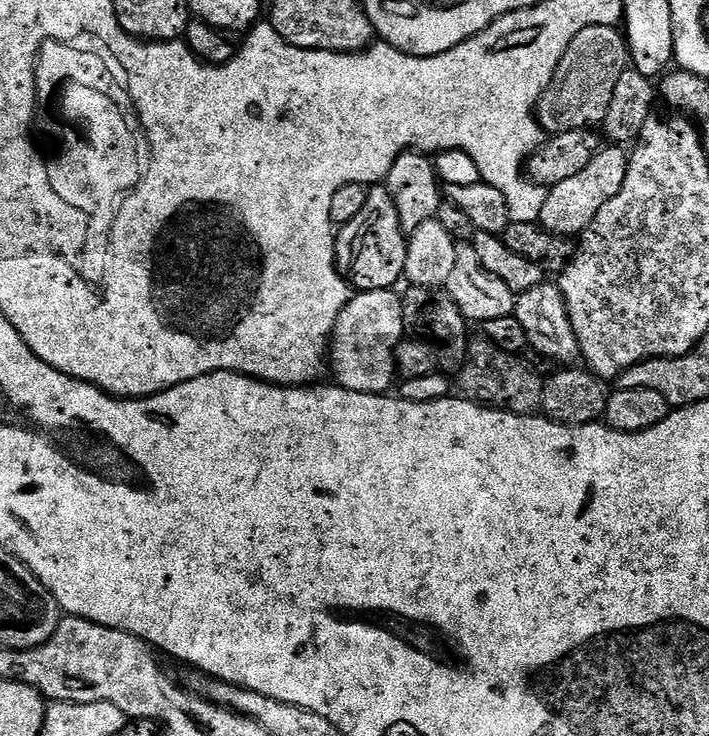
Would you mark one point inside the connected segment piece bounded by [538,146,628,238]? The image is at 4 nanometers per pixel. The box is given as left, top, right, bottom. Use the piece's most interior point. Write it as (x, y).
(570, 206)

